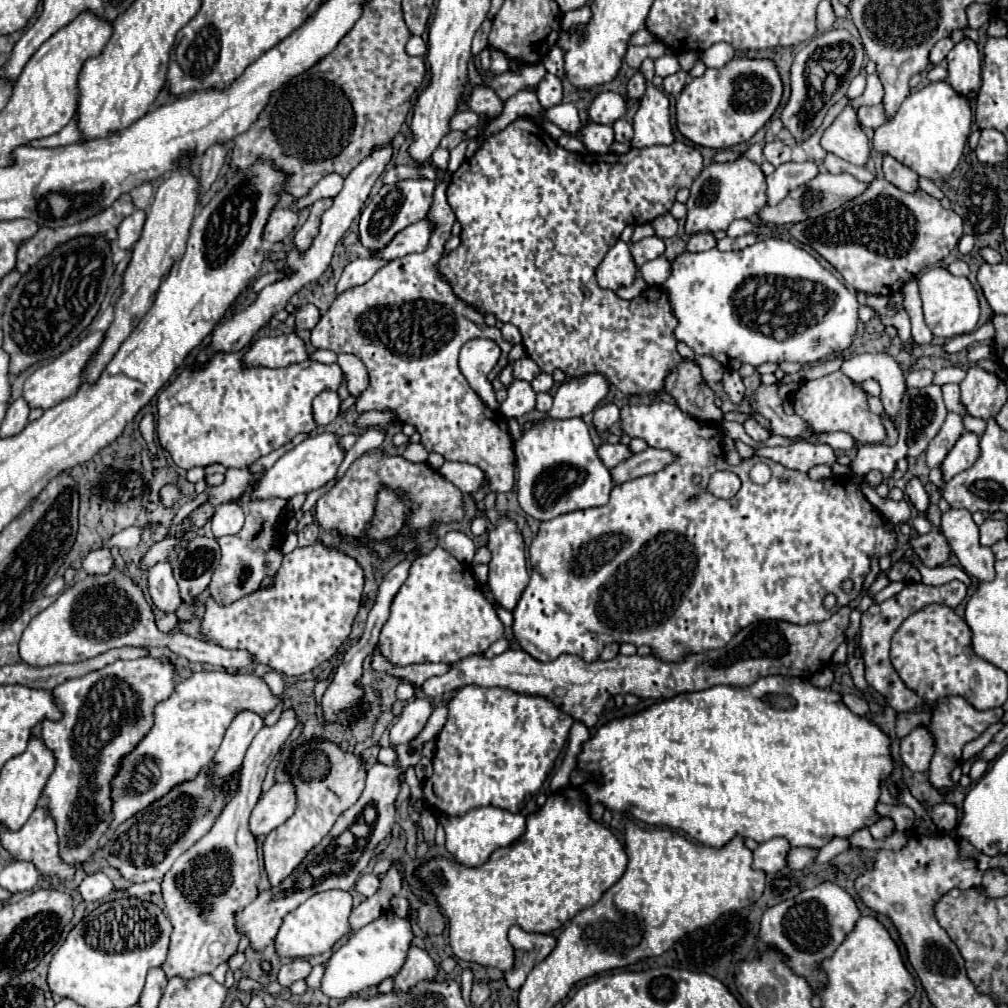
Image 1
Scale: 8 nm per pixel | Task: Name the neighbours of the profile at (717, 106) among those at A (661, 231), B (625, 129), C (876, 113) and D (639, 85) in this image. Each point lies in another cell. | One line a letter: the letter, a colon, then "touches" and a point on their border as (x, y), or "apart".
A: apart
B: apart
C: apart
D: apart

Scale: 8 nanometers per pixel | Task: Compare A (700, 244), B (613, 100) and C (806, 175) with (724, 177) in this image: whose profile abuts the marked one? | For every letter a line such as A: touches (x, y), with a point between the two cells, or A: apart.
A: touches (701, 231)
B: apart
C: touches (765, 190)

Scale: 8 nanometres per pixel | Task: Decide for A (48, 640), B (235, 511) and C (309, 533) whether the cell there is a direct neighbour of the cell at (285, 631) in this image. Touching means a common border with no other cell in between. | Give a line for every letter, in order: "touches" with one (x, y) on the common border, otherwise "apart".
A: touches (232, 649)
B: apart
C: touches (307, 545)

